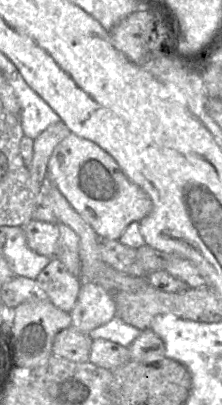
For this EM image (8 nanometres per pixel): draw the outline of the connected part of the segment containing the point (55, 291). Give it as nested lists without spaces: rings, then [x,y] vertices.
[[[52,258],[36,281],[56,307],[71,312],[78,299],[82,281],[72,275],[58,258]]]

